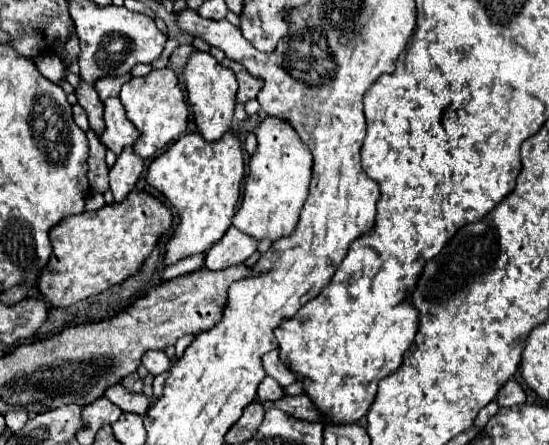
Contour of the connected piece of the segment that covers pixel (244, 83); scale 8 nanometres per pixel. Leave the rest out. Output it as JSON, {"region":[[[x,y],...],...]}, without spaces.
{"region":[[[225,58],[225,60],[223,60],[223,66],[231,68],[231,70],[235,72],[237,80],[239,80],[237,102],[245,104],[247,100],[251,100],[251,98],[255,98],[255,96],[257,96],[257,92],[259,92],[259,90],[261,90],[261,86],[263,86],[261,78],[253,78],[253,74],[249,74],[249,72],[245,70],[245,66],[241,66],[239,62],[233,62],[231,58]]]}

